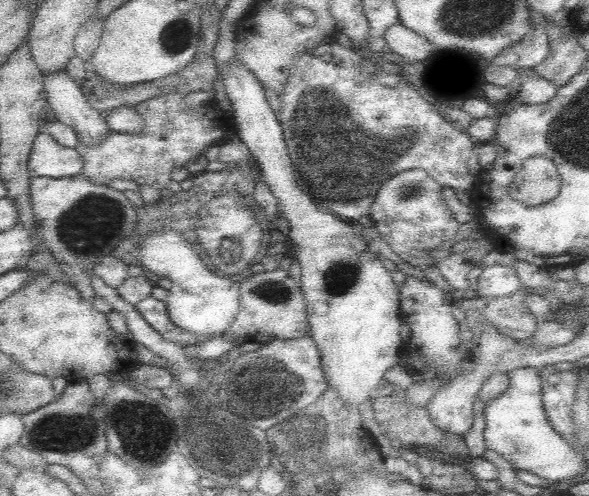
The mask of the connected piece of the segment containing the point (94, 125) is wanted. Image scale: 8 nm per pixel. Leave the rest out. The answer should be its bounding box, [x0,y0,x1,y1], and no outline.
[44,70,111,146]

